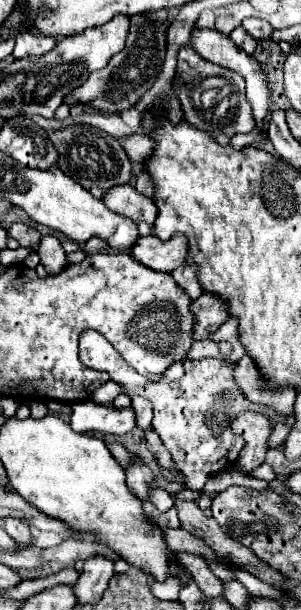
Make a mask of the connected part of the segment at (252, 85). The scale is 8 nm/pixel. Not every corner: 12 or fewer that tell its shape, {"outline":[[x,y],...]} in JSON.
{"outline":[[192,28],[192,48],[206,60],[240,72],[256,128],[232,136],[234,148],[258,138],[268,114],[264,74],[228,36]]}

